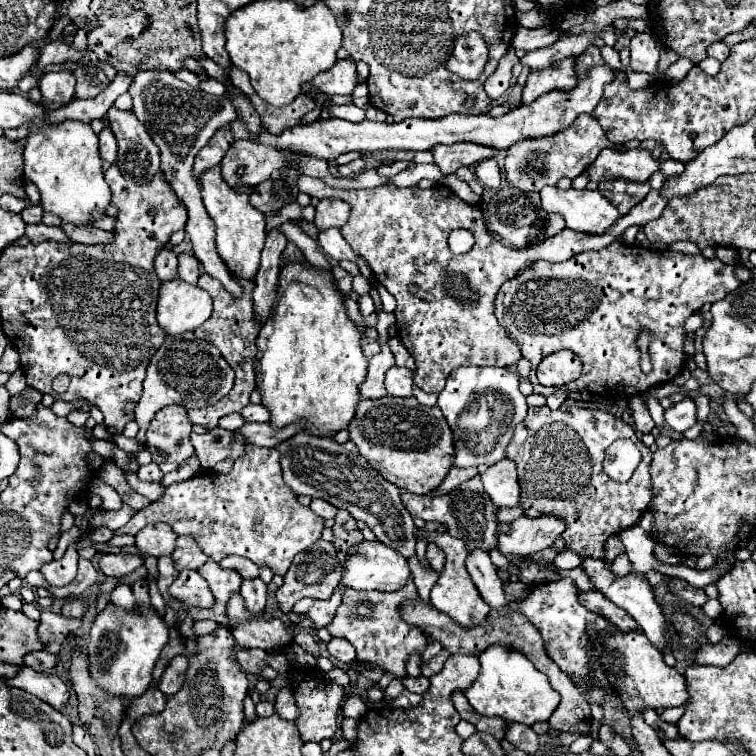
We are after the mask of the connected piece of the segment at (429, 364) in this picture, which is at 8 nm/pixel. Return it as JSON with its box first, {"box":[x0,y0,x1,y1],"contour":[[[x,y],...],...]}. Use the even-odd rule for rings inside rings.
{"box":[297,175,667,393],"contour":[[[301,175],[297,183],[299,191],[307,195],[317,195],[319,199],[335,197],[351,205],[351,217],[341,227],[341,235],[355,253],[367,259],[377,281],[395,297],[397,335],[417,363],[415,385],[427,393],[441,393],[447,375],[461,365],[517,365],[521,359],[519,347],[497,323],[493,299],[501,285],[517,277],[527,263],[539,259],[557,263],[589,249],[607,247],[627,227],[657,219],[667,205],[667,199],[653,189],[613,225],[609,235],[585,235],[563,229],[559,235],[539,245],[513,249],[505,247],[485,229],[481,207],[465,203],[449,187],[437,185],[433,189],[419,189],[417,185],[397,187],[389,183],[375,189],[343,191],[307,175]],[[453,229],[469,229],[475,235],[475,245],[469,253],[453,255],[449,251],[447,237]],[[411,285],[415,285],[415,293],[409,291]]]}

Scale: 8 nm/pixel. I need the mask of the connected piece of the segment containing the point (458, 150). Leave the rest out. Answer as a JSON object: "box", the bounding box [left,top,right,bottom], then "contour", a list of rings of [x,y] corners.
{"box":[431,143,497,173],"contour":[[[453,143],[453,145],[437,145],[431,149],[435,157],[435,165],[445,173],[455,173],[459,167],[473,167],[479,161],[491,159],[497,155],[497,149],[485,147],[479,143]]]}

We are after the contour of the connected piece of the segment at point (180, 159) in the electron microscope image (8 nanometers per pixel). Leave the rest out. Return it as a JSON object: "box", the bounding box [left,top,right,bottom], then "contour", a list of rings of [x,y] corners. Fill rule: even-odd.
{"box":[129,71,241,295],"contour":[[[139,71],[133,87],[129,87],[129,95],[133,97],[133,111],[137,119],[147,127],[149,135],[153,137],[155,145],[161,151],[161,171],[165,171],[165,179],[169,181],[171,189],[177,193],[177,197],[183,201],[183,205],[189,211],[189,219],[185,225],[185,231],[193,245],[193,255],[199,259],[199,263],[205,267],[209,275],[219,279],[225,289],[233,291],[233,295],[241,295],[239,283],[231,277],[231,271],[225,267],[221,257],[215,249],[215,223],[209,217],[209,213],[203,207],[199,181],[193,177],[193,159],[197,151],[213,137],[213,133],[235,121],[237,111],[233,111],[233,105],[227,97],[209,95],[197,87],[191,87],[189,83],[179,81],[169,71]]]}

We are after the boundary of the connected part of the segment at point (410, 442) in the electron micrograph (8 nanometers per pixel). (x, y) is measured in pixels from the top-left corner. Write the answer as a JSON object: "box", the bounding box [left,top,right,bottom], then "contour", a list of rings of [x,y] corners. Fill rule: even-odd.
{"box":[349,397,455,495],"contour":[[[415,397],[363,399],[349,425],[349,435],[373,469],[389,483],[415,495],[427,495],[437,489],[453,467],[455,445],[447,419],[437,405],[425,407]]]}

